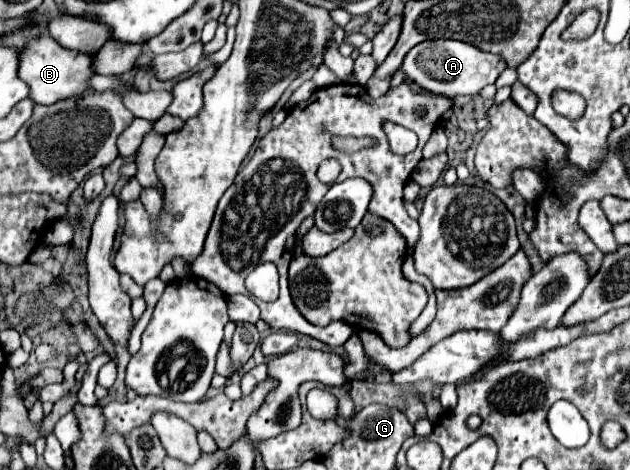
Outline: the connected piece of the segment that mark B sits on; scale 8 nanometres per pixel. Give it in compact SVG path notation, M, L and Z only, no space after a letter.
M39 35L39 37L31 39L25 45L23 53L21 53L19 77L31 87L29 97L35 99L35 103L39 103L39 105L53 105L53 103L57 103L61 99L83 97L83 95L93 91L89 87L89 81L95 75L93 61L95 61L95 55L63 49L59 43L55 43L55 39Z

